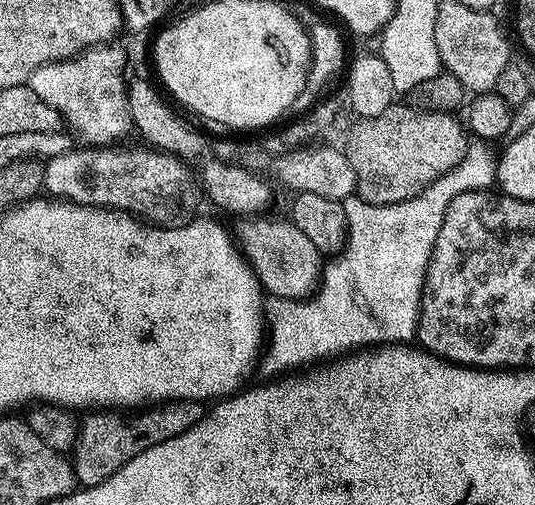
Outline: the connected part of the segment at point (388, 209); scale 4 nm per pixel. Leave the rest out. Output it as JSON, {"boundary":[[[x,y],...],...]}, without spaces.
{"boundary":[[[485,140],[470,141],[462,161],[413,198],[386,206],[367,204],[356,196],[344,199],[345,219],[349,229],[345,248],[324,263],[321,284],[312,298],[277,300],[268,307],[271,323],[267,332],[267,354],[269,350],[271,357],[286,358],[293,365],[290,367],[297,368],[300,362],[311,364],[315,358],[324,359],[354,348],[412,339],[417,333],[417,318],[421,314],[421,293],[427,264],[451,200],[465,190],[490,189],[497,181],[498,155],[489,146],[492,145]]]}

